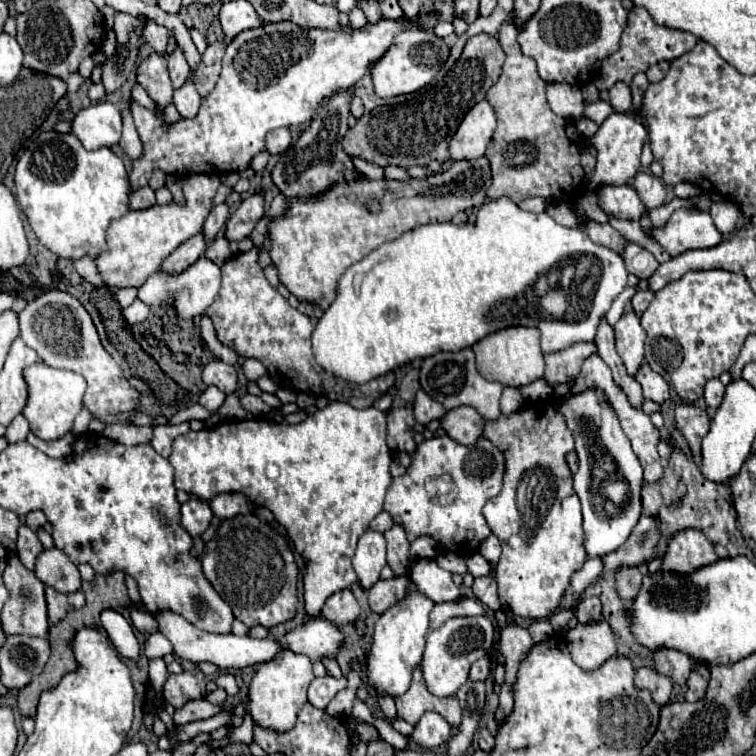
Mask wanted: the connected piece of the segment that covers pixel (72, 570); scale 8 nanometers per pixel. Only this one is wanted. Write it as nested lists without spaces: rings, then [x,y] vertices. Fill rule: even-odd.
[[[44,550],[36,562],[36,576],[56,588],[62,594],[72,594],[80,590],[80,572],[78,568],[70,562],[70,558],[58,550]]]

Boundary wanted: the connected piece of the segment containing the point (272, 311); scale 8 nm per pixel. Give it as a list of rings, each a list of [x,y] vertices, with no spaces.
[[[254,246],[250,252],[234,254],[222,266],[222,288],[214,304],[206,310],[206,314],[216,326],[218,340],[244,358],[256,358],[264,362],[268,374],[280,386],[286,386],[294,392],[308,392],[314,396],[322,394],[328,400],[348,402],[354,408],[372,406],[374,400],[384,396],[394,384],[394,372],[378,376],[368,384],[350,384],[330,374],[320,374],[320,366],[313,358],[311,347],[311,335],[317,320],[292,308],[288,300],[274,286],[270,286],[262,266],[258,264],[258,254],[260,248]]]

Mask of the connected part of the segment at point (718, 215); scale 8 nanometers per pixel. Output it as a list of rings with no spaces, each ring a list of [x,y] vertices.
[[[714,202],[710,208],[710,216],[716,224],[716,228],[720,230],[720,234],[728,236],[738,222],[738,208],[734,202]]]

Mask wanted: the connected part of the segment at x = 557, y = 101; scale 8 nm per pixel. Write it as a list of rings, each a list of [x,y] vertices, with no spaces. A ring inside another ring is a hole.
[[[548,84],[548,104],[550,108],[570,120],[570,122],[578,122],[584,116],[584,98],[580,94],[580,90],[576,86],[568,86],[568,84]]]

